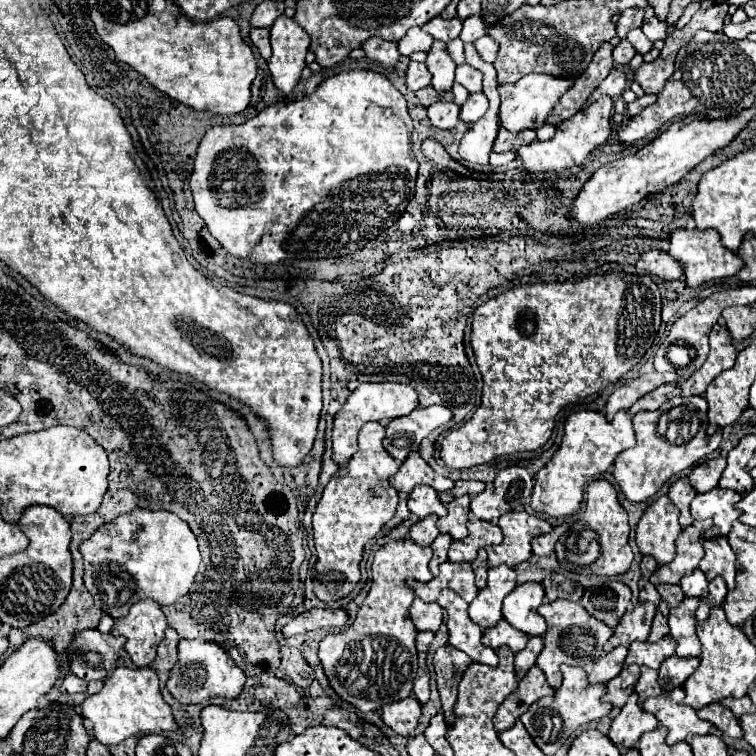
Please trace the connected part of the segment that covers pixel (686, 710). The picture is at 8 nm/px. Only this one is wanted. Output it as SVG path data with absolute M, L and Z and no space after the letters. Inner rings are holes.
M667 694L657 698L647 698L643 702L643 710L657 716L657 720L669 730L667 744L675 744L679 740L687 740L687 736L709 734L711 722L701 720L691 706L679 704L671 700Z

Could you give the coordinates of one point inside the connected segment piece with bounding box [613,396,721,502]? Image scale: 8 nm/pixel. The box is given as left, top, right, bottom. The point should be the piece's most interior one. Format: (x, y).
(673, 438)

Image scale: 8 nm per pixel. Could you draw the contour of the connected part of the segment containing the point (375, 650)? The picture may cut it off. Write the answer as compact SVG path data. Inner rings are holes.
M411 538L391 540L375 552L371 566L371 590L351 626L327 634L319 644L319 660L333 690L357 706L361 712L379 710L385 704L407 698L413 692L417 670L415 636L417 628L409 616L415 592L407 586L409 578L419 578L417 570L429 570L431 548L411 542ZM427 552L427 554L421 554Z

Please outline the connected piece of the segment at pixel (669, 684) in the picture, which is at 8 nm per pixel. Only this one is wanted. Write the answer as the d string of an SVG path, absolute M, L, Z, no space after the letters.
M669 656L667 660L663 660L661 668L659 668L659 684L665 692L683 686L685 680L697 670L699 666L699 658L681 658L681 656Z

